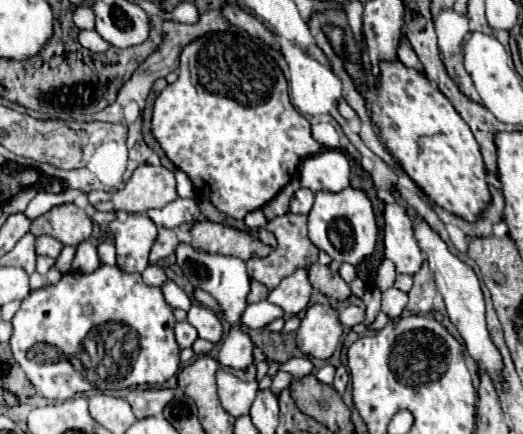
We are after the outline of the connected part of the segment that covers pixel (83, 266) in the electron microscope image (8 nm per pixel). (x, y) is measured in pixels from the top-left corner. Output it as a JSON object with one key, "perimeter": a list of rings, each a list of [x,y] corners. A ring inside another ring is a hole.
{"perimeter":[[[88,239],[76,247],[76,257],[72,261],[72,271],[80,273],[92,273],[100,267],[100,259],[96,253],[96,245]]]}

